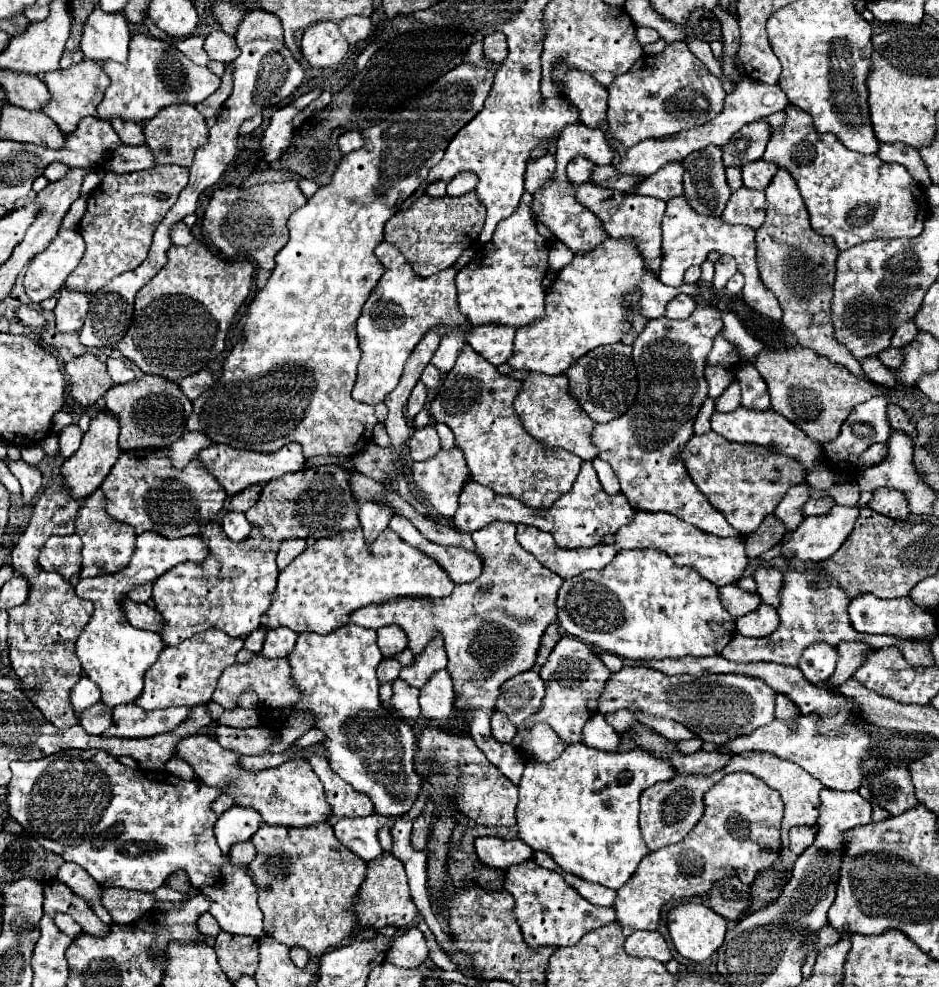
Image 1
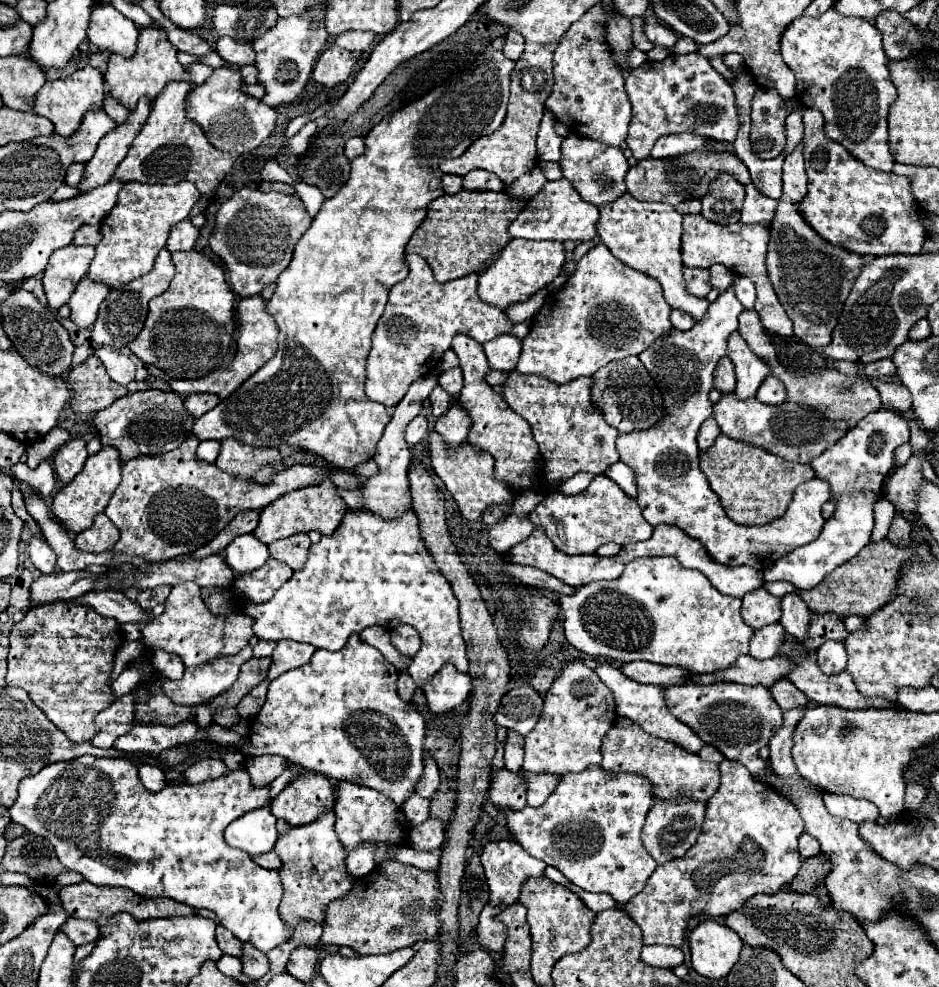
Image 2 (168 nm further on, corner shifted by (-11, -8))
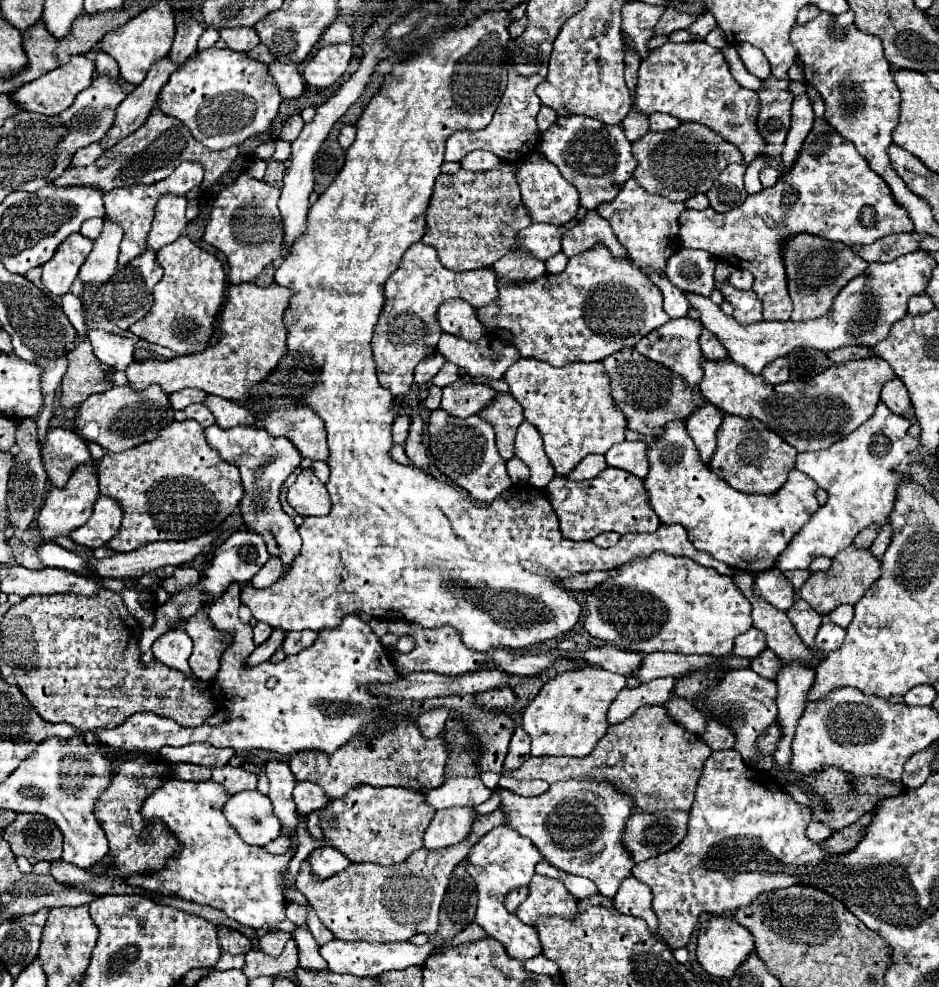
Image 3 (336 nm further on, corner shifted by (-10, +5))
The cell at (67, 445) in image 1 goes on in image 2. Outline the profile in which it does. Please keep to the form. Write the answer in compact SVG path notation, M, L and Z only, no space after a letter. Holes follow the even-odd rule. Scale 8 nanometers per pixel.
M72 439L72 441L68 441L54 455L54 471L56 471L56 477L62 483L72 481L82 471L86 459L88 459L86 441L84 439Z

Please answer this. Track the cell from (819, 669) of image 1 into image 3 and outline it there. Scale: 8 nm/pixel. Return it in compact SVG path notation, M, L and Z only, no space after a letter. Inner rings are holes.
M825 622L817 632L815 644L817 644L817 650L831 652L831 650L835 650L835 648L839 648L843 644L843 638L845 638L845 630L843 628L839 628L833 622Z

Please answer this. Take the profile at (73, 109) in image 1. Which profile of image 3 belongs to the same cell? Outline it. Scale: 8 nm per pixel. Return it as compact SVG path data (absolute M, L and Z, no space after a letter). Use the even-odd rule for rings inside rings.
M73 56L65 66L59 66L55 70L47 72L45 76L23 84L19 90L15 90L11 94L11 98L13 98L15 106L21 106L21 110L31 110L37 114L55 116L73 104L75 96L91 84L93 76L95 76L95 64L87 56Z

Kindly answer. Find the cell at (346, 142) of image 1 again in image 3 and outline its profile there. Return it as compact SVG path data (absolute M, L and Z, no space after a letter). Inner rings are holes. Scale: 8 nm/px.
M343 126L341 132L339 132L339 144L341 144L341 148L347 150L353 140L355 140L355 126Z

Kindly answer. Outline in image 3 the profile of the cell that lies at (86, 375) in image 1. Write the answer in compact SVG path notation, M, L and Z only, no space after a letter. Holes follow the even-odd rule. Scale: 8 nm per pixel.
M89 340L79 342L77 348L67 354L67 362L69 366L61 382L61 408L75 408L81 402L85 402L91 394L105 392L113 386L113 370L109 366L103 366L95 358Z

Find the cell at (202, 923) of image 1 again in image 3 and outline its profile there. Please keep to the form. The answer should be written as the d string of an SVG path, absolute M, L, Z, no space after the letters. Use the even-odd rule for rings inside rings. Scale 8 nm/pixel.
M219 926L217 934L219 934L219 946L221 946L223 952L229 952L229 954L247 954L253 948L253 942L249 938L243 938L237 930L233 932L231 928Z

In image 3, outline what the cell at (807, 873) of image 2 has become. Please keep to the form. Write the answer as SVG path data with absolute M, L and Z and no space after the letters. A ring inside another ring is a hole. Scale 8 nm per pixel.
M873 812L865 814L863 818L859 818L855 824L843 828L843 830L837 830L833 832L833 836L827 840L827 850L833 852L833 854L839 854L839 852L847 852L847 850L853 850L859 840L865 836L867 832L867 826L871 824L871 818L873 818Z

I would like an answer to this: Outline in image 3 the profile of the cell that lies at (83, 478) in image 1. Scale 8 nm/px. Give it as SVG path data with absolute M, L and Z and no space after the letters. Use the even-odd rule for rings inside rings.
M95 462L95 466L91 466L91 470L87 470L87 466L79 466L79 470L75 470L75 474L69 478L69 482L63 490L49 492L41 512L37 516L37 528L39 528L39 534L45 542L55 540L57 536L69 536L77 526L87 522L87 518L93 512L93 504L95 504L93 500L99 494L95 470L97 470L97 462Z

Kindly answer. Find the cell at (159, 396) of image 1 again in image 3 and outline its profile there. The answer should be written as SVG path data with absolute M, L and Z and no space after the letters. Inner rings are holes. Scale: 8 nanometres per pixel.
M113 386L107 392L89 396L75 414L75 432L85 442L97 442L107 452L125 452L143 442L155 440L163 426L173 422L173 410L167 404L167 396L159 386L149 386L143 392L131 390L131 386Z

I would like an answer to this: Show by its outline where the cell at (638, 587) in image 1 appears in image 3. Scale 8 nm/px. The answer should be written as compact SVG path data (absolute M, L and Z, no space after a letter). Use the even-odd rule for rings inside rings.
M651 554L643 562L631 562L611 572L611 582L599 586L587 596L587 616L583 628L601 640L613 642L617 648L633 652L677 652L677 654L709 654L729 656L735 636L751 628L751 604L733 586L733 580L719 576L711 568L695 566L689 558L671 558L669 554Z

